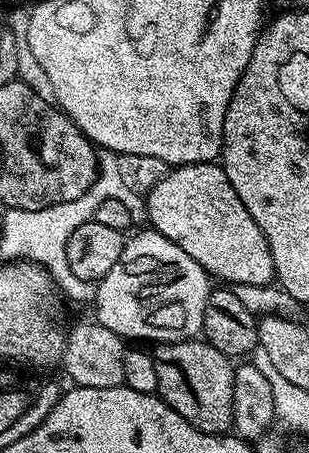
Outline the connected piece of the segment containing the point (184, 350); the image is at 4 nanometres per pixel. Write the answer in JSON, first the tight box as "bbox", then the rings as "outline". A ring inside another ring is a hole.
{"bbox":[153,339,234,434],"outline":[[[205,339],[168,341],[153,350],[156,361],[157,396],[166,402],[192,427],[205,433],[225,434],[233,426],[232,387],[234,370],[231,358],[226,357]]]}

